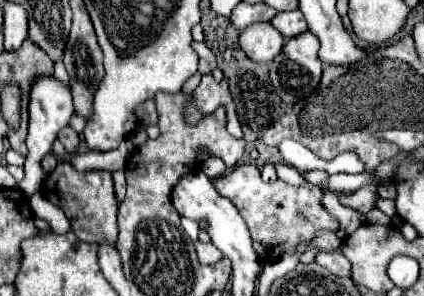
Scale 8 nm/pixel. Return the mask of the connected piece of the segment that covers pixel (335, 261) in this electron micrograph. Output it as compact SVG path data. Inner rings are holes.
M321 251L317 253L315 257L315 263L319 263L321 267L329 269L333 275L337 277L349 277L351 274L351 261L347 261L341 253L327 253L327 251Z

